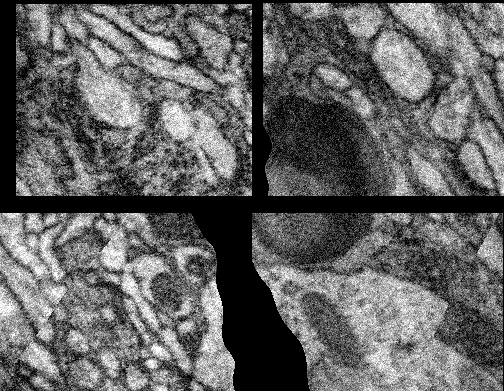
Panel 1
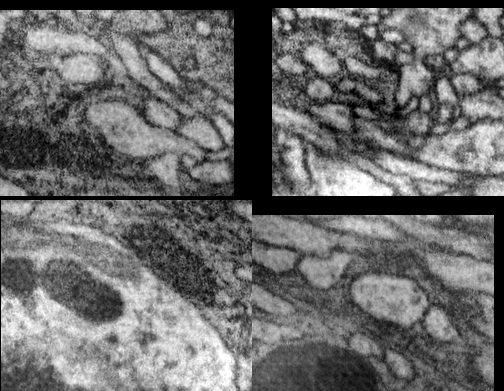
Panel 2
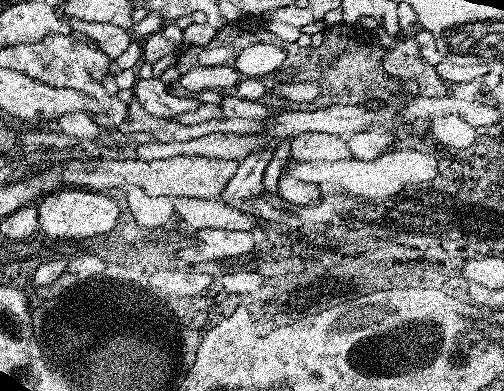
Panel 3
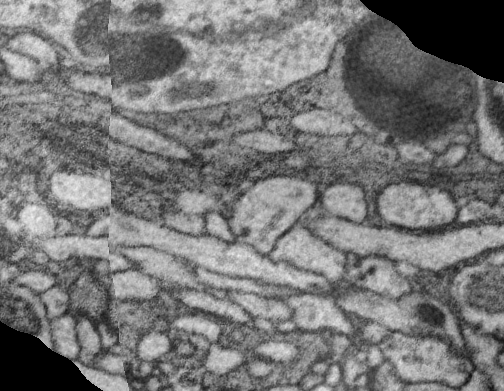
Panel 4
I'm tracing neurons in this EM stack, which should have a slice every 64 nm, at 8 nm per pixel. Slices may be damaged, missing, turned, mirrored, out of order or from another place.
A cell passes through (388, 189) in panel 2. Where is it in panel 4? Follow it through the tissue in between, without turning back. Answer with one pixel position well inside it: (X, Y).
(298, 247)

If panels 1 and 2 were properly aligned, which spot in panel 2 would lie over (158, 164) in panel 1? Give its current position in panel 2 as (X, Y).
(49, 101)

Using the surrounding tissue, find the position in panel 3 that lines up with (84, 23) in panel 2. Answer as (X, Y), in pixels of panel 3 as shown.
(460, 86)

